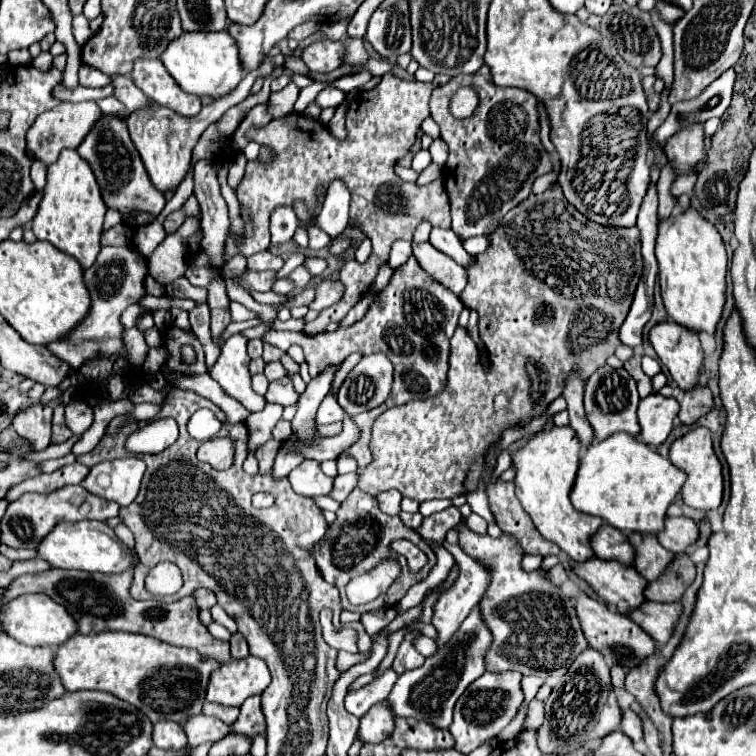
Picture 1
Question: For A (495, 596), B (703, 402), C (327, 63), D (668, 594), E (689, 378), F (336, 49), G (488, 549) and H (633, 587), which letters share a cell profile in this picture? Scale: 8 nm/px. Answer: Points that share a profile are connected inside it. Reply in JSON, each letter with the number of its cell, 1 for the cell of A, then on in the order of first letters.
{"A":1,"B":2,"C":3,"D":4,"E":5,"F":3,"G":1,"H":6}

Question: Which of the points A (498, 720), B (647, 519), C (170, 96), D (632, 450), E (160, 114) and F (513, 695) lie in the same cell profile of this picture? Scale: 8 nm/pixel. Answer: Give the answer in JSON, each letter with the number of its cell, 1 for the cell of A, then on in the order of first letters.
{"A":1,"B":2,"C":3,"D":2,"E":4,"F":1}

